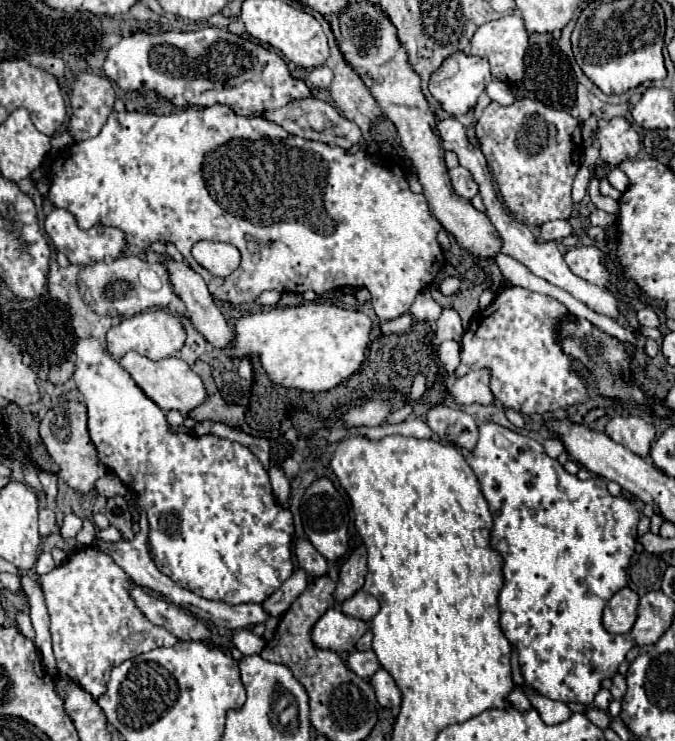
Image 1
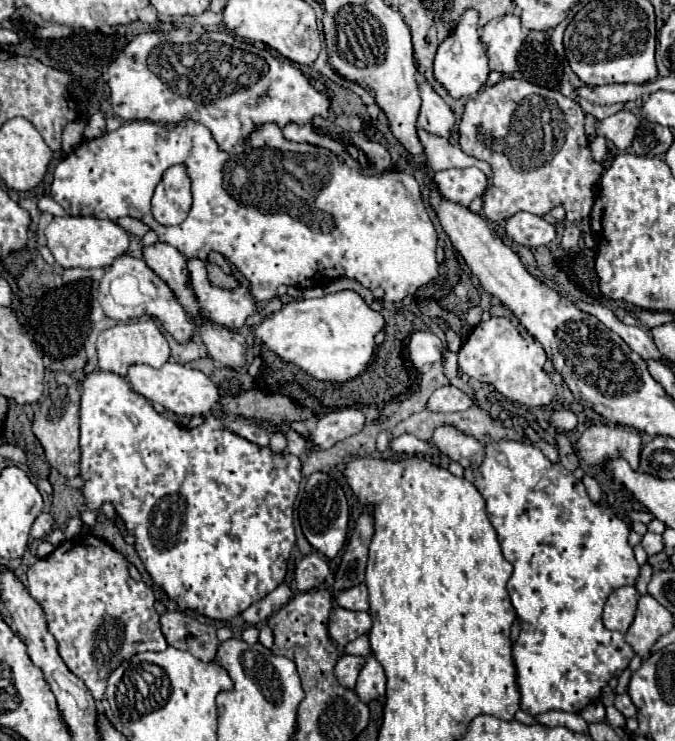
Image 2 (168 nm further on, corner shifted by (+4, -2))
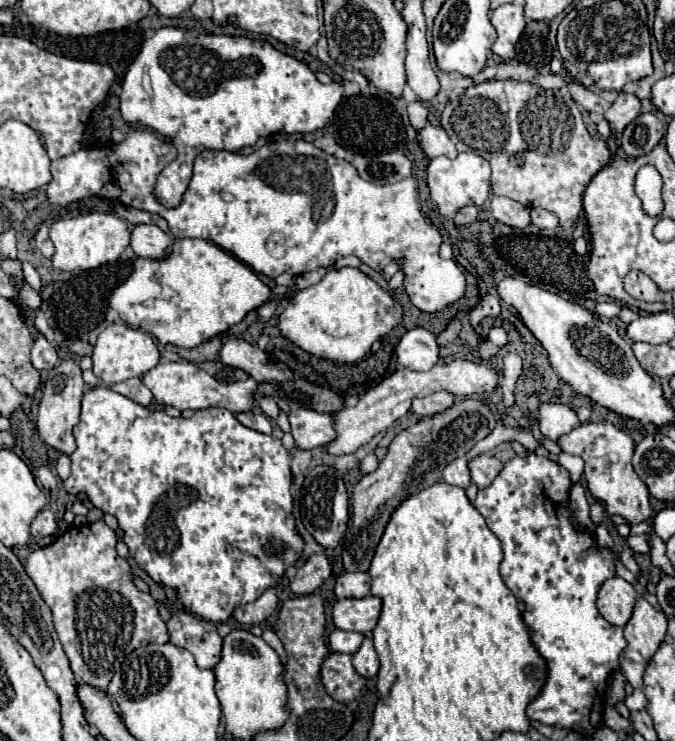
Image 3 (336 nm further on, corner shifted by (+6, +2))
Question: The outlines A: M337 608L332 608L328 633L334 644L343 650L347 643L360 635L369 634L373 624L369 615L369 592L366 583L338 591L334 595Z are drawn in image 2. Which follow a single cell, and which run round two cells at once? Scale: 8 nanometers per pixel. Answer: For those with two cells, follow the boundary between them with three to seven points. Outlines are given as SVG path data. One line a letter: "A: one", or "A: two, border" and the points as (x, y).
A: two, border (338, 606), (340, 605), (351, 610), (365, 610), (367, 612)

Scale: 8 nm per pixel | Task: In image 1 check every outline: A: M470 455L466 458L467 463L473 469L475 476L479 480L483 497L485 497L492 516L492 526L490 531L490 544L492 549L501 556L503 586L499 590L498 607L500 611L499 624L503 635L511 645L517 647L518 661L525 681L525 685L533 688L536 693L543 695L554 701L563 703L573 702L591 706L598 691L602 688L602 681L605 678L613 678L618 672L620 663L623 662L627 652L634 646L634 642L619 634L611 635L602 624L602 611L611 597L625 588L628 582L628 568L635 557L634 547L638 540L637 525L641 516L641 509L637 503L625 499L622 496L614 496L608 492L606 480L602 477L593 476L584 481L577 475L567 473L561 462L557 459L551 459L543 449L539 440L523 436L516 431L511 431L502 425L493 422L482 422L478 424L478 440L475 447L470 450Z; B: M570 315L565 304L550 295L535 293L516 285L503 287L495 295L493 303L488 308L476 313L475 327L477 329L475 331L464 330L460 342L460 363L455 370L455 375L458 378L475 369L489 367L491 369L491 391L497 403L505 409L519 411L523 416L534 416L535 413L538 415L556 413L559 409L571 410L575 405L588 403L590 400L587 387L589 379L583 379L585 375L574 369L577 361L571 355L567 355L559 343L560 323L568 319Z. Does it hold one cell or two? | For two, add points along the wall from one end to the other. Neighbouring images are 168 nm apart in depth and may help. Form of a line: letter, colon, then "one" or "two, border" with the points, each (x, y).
A: one
B: one

